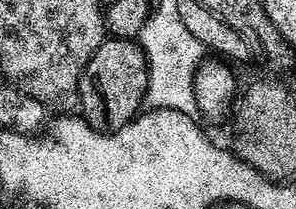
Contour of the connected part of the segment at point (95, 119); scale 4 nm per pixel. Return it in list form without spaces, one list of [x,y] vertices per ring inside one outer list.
[[[106,38],[91,57],[79,81],[79,111],[84,121],[101,133],[114,133],[138,116],[146,102],[147,57],[138,42]]]

